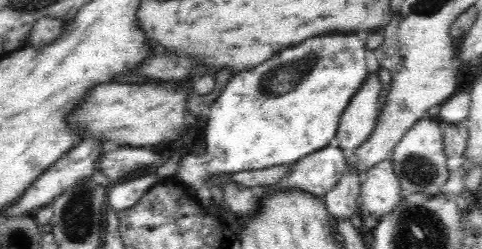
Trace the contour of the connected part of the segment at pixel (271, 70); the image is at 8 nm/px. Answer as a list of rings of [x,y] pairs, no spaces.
[[[337,32],[335,35],[315,35],[315,37],[309,37],[309,39],[305,39],[305,41],[301,41],[299,45],[295,45],[295,47],[289,47],[289,49],[283,49],[279,55],[275,55],[275,57],[271,57],[267,63],[259,65],[259,67],[255,67],[255,69],[249,69],[249,71],[241,71],[241,73],[237,73],[237,75],[233,75],[231,79],[227,82],[225,88],[223,91],[221,91],[219,97],[213,101],[211,104],[211,107],[207,110],[207,127],[205,127],[205,141],[206,141],[206,153],[203,156],[192,156],[192,155],[187,155],[187,156],[182,156],[179,158],[179,162],[177,163],[177,171],[176,171],[176,178],[181,180],[181,182],[187,184],[187,187],[191,187],[192,191],[195,191],[195,194],[199,197],[199,202],[203,203],[203,206],[207,206],[208,209],[208,204],[209,204],[209,199],[211,199],[211,190],[208,187],[208,181],[209,177],[216,175],[216,174],[230,174],[233,175],[233,173],[239,173],[240,171],[253,171],[253,170],[258,170],[261,168],[266,168],[266,167],[271,167],[277,164],[284,164],[284,163],[293,163],[299,161],[299,159],[305,157],[306,155],[309,155],[310,153],[319,151],[320,149],[323,149],[327,145],[327,142],[331,138],[336,137],[336,131],[340,122],[340,116],[342,115],[343,111],[345,111],[345,108],[347,105],[349,105],[349,101],[351,101],[351,97],[363,87],[363,83],[369,79],[369,75],[371,75],[371,71],[369,70],[369,67],[367,66],[367,52],[368,52],[368,47],[367,43],[365,41],[365,36],[363,33],[359,32]]]

